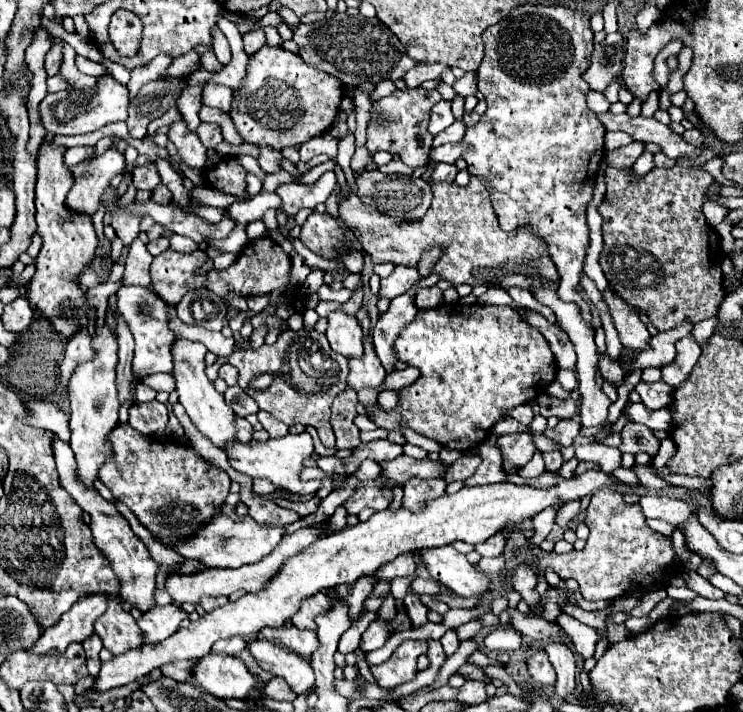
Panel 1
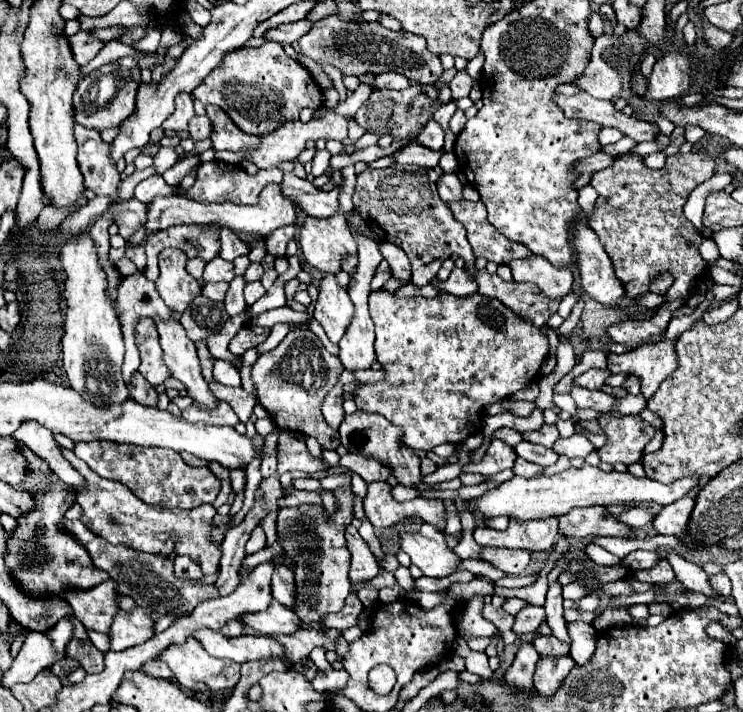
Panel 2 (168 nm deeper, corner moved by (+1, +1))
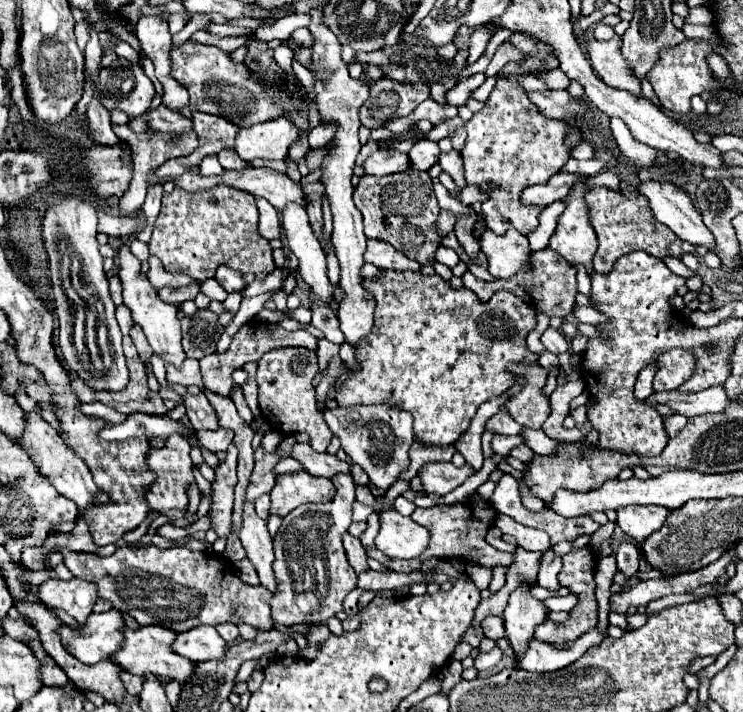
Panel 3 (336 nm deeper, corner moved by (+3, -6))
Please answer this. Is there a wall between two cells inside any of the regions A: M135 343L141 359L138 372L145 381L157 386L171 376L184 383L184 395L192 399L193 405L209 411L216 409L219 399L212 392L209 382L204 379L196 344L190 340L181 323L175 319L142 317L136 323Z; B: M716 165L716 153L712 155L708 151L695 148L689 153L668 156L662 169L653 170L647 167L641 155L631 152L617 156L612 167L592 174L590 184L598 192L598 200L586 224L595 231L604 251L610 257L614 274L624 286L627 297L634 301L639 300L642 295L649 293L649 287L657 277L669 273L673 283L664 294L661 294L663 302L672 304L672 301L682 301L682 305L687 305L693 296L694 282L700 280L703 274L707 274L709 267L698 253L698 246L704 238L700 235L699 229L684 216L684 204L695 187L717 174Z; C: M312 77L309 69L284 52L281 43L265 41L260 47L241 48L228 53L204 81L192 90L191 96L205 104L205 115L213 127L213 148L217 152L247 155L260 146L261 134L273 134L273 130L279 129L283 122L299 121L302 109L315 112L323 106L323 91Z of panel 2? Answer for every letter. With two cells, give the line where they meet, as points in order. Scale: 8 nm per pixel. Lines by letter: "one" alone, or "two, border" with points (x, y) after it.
A: two, border (153, 318), (162, 351), (162, 360), (171, 375)
B: one
C: two, border (205, 104), (211, 103), (219, 106), (241, 130), (259, 137)

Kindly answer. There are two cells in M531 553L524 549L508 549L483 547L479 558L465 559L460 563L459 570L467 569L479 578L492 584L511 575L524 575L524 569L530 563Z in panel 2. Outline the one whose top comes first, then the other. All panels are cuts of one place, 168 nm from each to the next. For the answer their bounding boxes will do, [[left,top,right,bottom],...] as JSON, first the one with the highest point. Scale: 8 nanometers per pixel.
[[479,547,531,576],[459,558,507,584]]

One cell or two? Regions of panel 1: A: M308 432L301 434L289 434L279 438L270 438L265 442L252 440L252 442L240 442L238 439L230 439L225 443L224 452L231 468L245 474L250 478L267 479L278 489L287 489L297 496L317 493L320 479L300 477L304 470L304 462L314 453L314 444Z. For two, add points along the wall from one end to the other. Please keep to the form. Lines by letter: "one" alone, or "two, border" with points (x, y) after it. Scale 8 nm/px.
A: one

